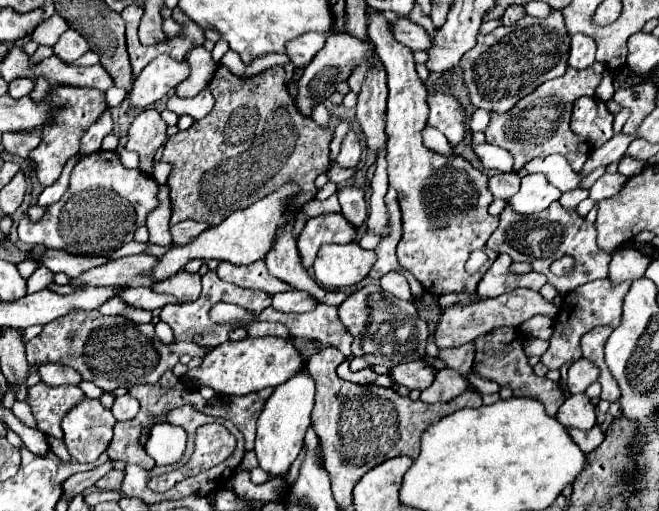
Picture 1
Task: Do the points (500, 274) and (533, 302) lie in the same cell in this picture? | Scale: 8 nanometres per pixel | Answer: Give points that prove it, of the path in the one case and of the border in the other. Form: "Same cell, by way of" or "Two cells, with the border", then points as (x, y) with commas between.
Two cells, with the border (481, 299), (497, 298), (502, 294), (513, 292), (517, 289), (530, 289), (536, 292), (540, 291)

